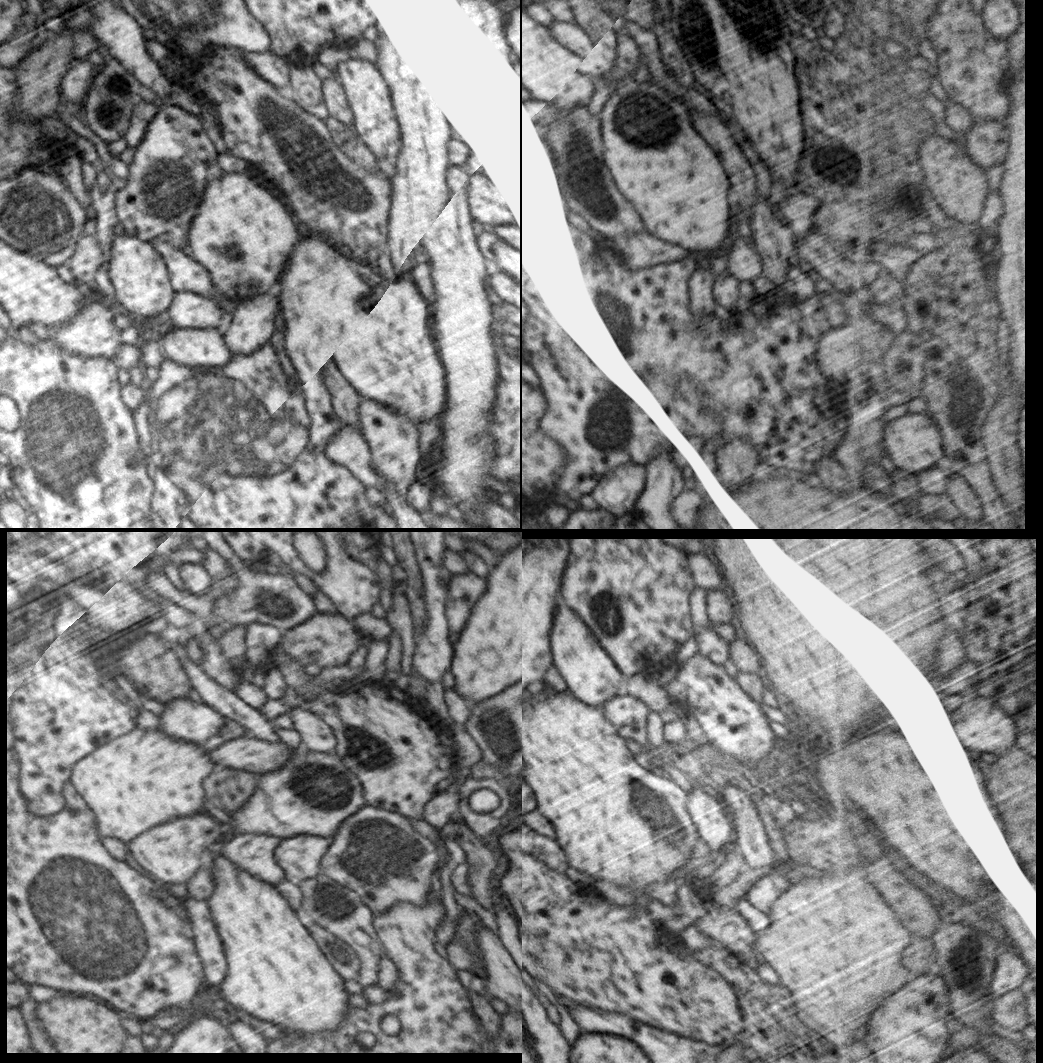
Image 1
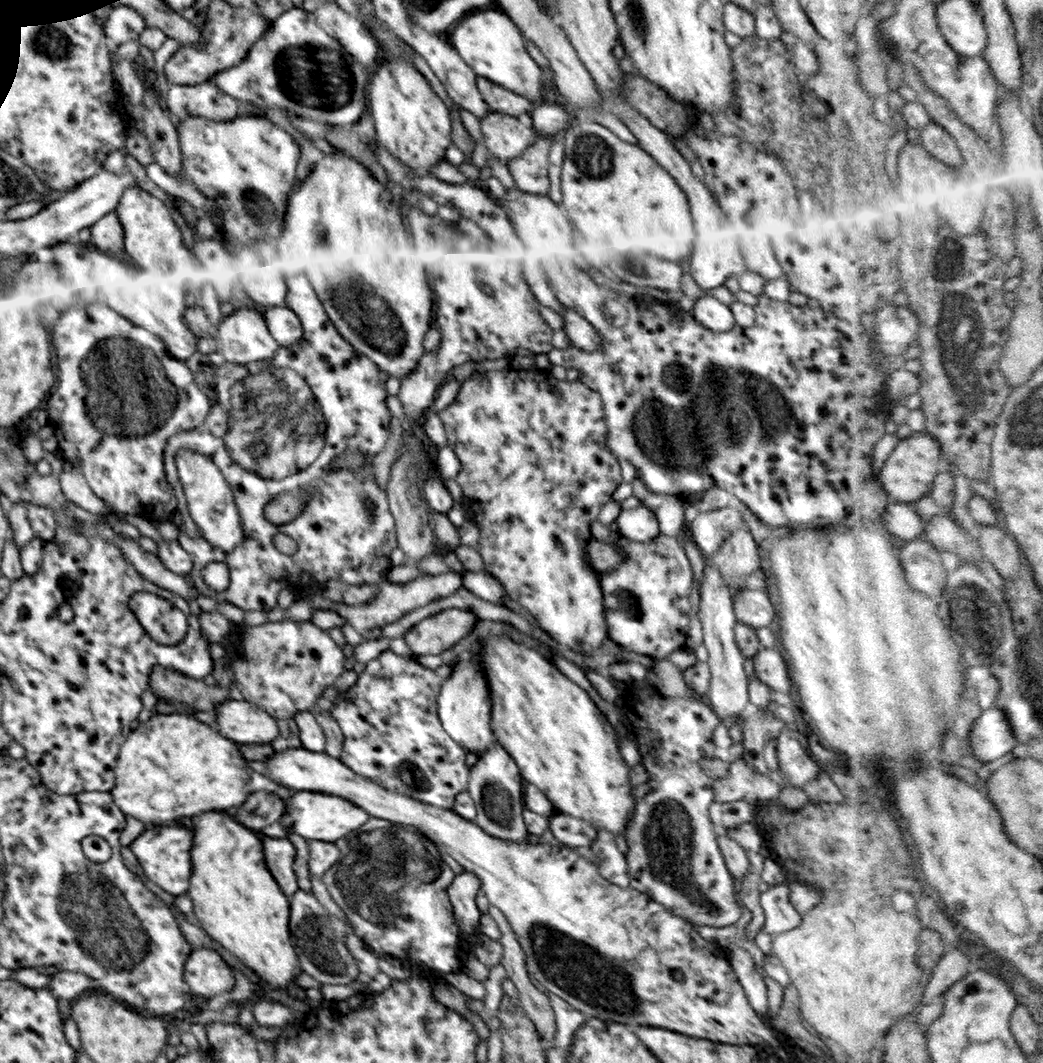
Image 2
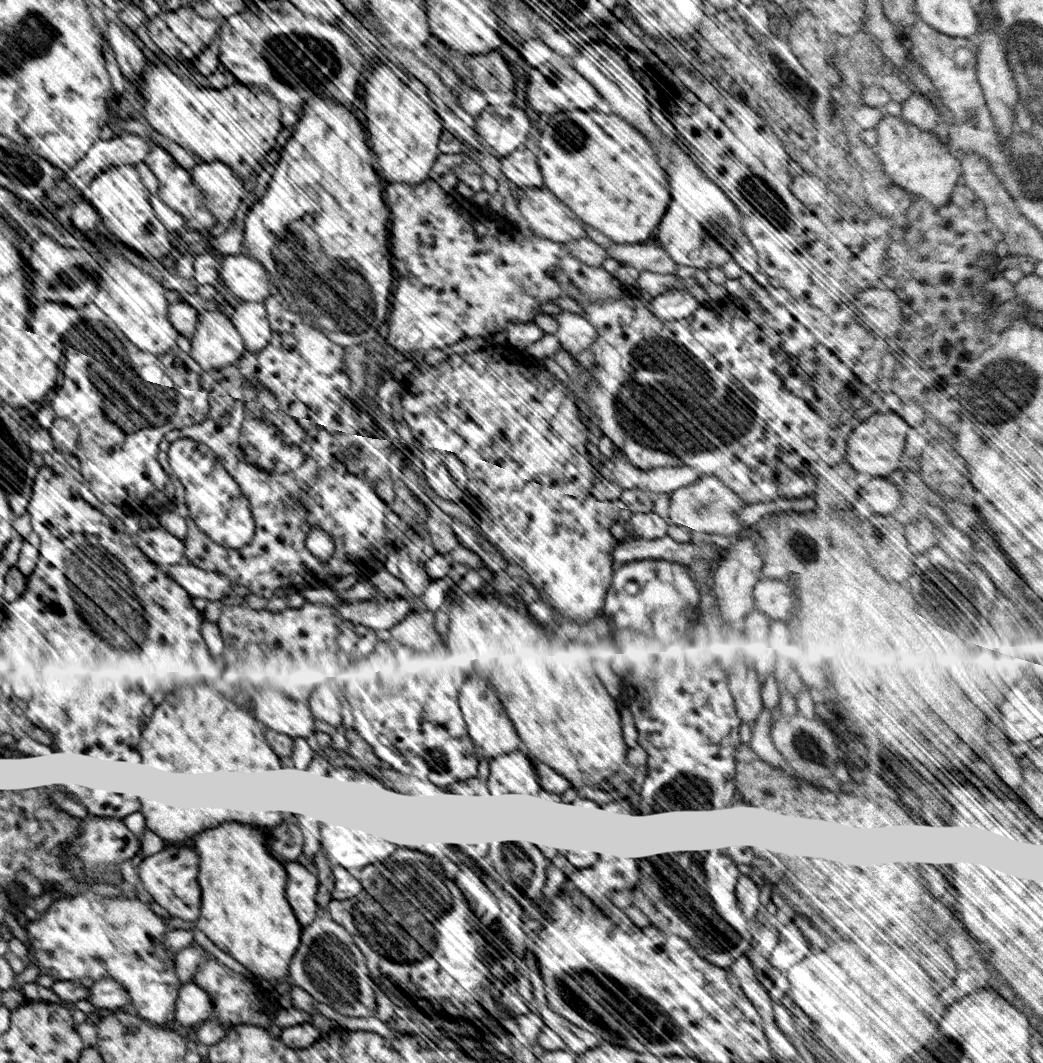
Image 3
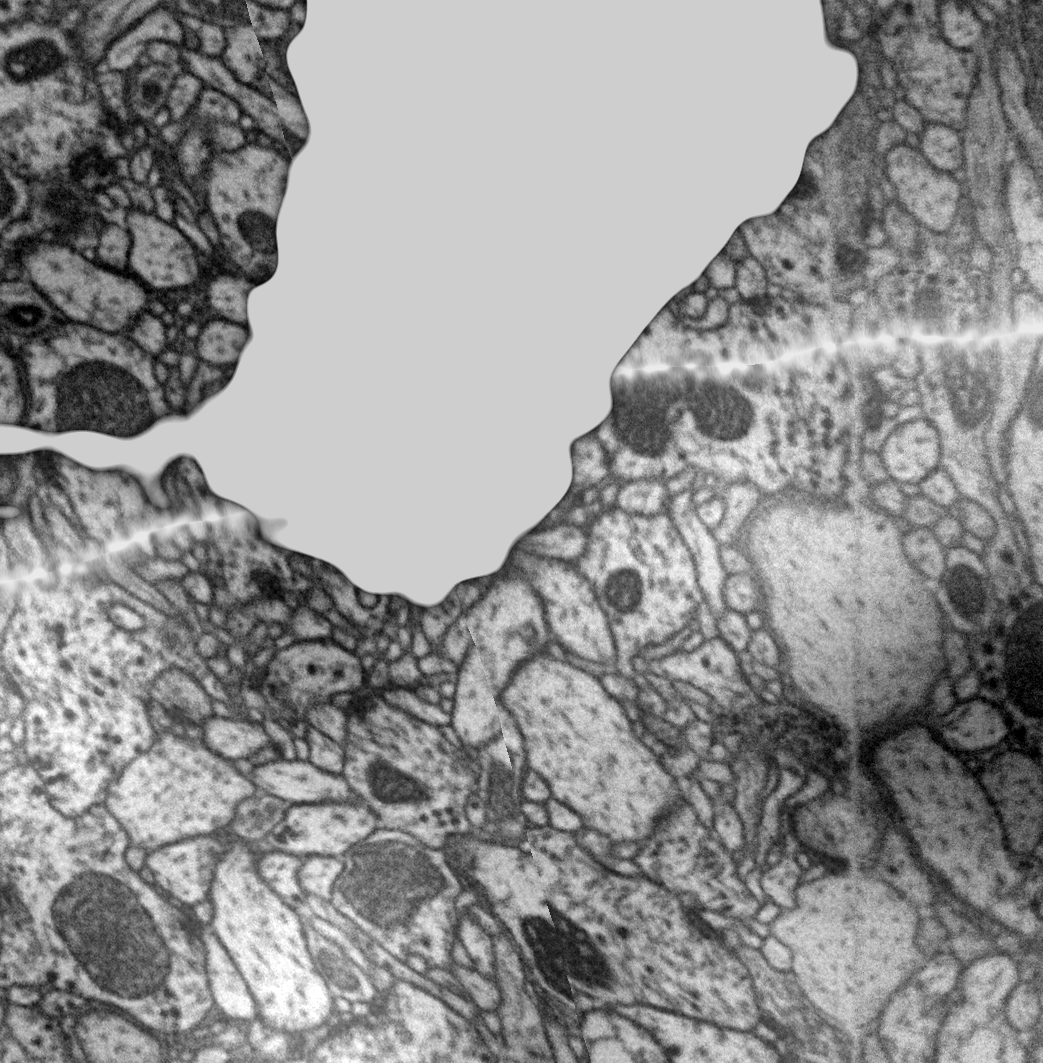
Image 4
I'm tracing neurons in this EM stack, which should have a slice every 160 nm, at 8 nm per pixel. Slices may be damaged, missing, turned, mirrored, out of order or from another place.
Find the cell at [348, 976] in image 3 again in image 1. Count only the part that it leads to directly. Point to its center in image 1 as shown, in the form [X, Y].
[345, 961]

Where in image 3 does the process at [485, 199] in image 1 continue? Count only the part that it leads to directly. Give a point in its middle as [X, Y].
[548, 216]

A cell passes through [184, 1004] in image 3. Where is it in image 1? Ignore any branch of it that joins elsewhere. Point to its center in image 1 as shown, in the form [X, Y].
[209, 944]

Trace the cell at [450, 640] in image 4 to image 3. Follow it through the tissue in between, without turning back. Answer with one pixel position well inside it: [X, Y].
[419, 630]

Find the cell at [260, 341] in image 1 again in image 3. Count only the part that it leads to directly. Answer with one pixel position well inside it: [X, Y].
[250, 319]

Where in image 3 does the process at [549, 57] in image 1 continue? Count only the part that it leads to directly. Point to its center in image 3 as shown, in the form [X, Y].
[458, 16]

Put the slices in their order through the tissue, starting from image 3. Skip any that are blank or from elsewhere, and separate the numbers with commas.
3, 2, 4, 1

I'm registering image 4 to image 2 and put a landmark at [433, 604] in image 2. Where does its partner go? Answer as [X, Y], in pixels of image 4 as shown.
[441, 616]

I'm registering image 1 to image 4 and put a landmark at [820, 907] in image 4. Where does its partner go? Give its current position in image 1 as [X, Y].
[807, 923]

